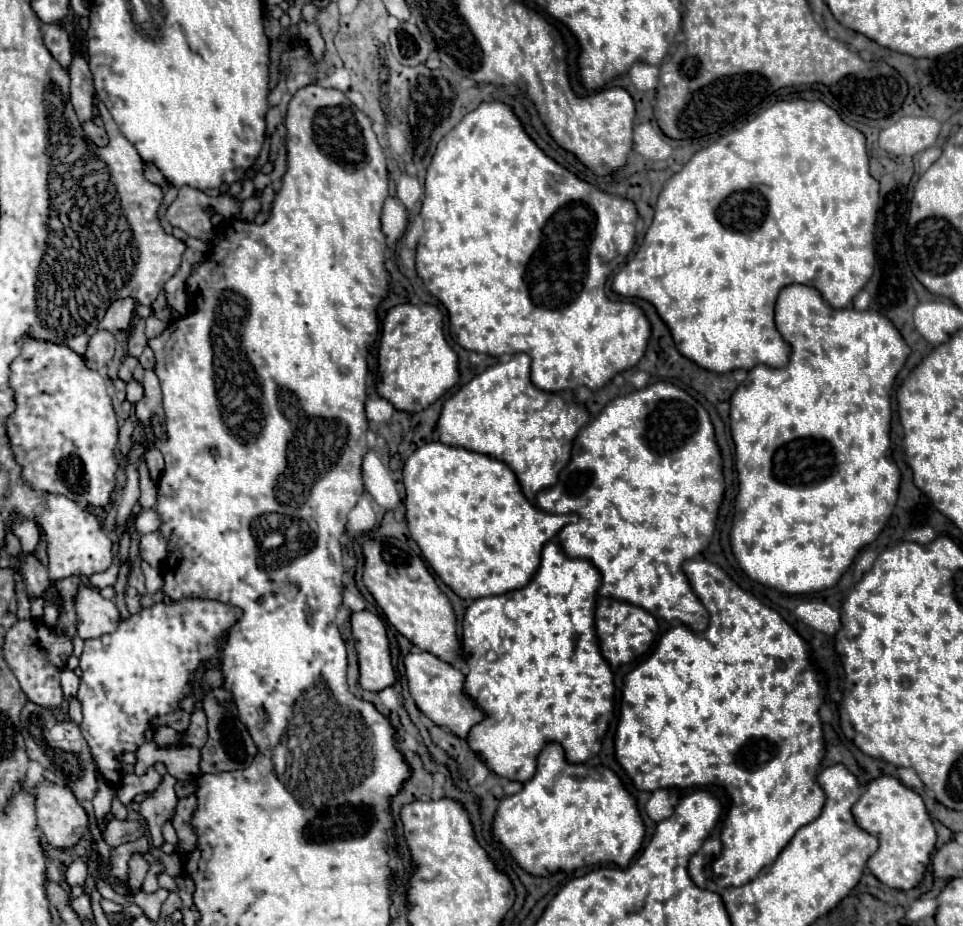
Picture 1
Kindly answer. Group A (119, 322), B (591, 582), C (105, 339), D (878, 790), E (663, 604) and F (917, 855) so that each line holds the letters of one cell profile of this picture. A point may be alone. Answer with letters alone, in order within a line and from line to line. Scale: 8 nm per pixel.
A
B
C
D F
E

